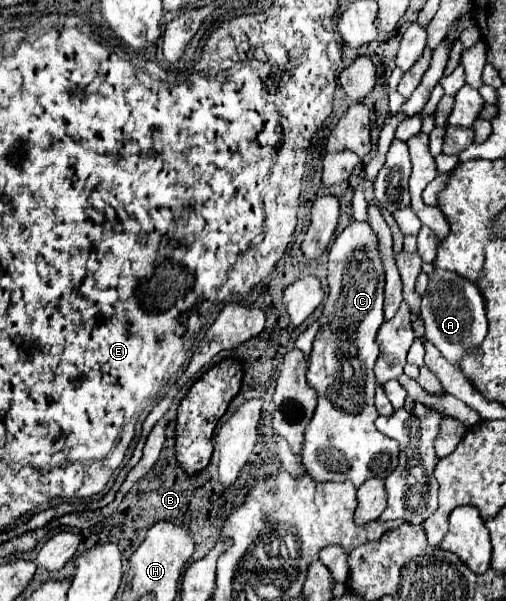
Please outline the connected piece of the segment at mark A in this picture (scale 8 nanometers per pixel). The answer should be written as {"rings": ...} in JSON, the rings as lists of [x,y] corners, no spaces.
{"rings":[[[423,265],[423,273],[429,277],[421,309],[421,317],[425,323],[425,339],[431,341],[443,357],[459,363],[459,357],[465,353],[465,349],[477,347],[487,335],[485,299],[475,281],[469,281],[453,271],[437,269],[435,265]]]}

